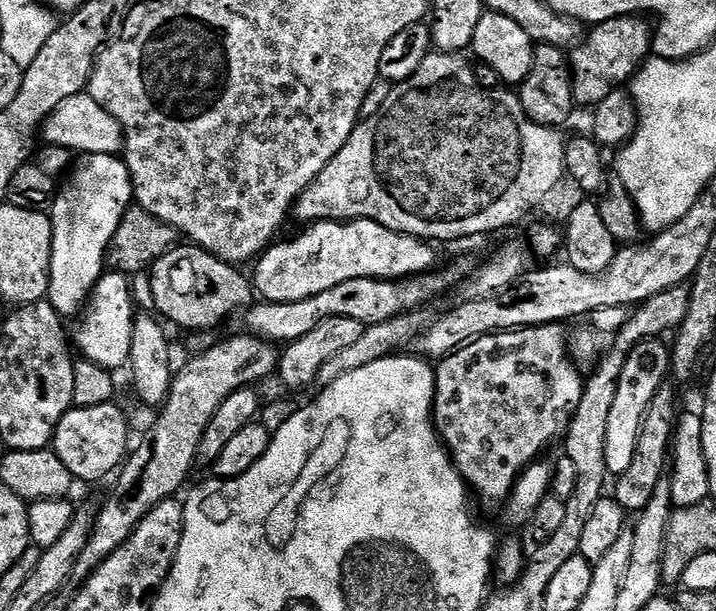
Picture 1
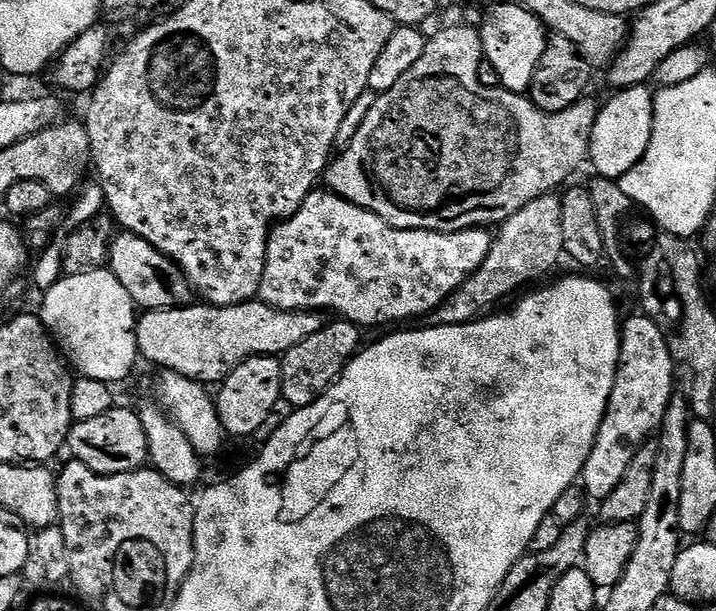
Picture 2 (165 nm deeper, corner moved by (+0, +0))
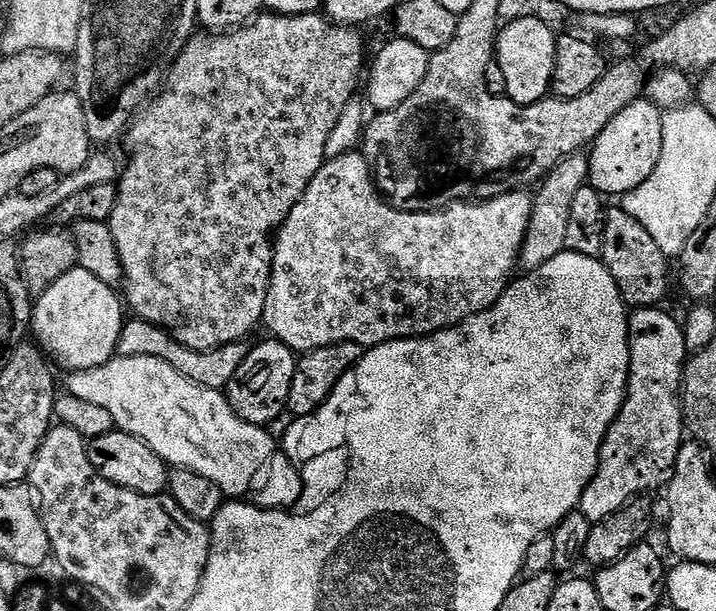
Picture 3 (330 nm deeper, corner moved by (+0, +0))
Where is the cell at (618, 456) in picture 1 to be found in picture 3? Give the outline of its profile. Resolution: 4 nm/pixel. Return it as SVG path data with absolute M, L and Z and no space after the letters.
M663 307L638 308L629 315L628 331L630 339L630 370L628 371L628 396L624 399L622 410L604 439L600 451L600 465L592 481L584 487L580 499L579 512L592 525L618 514L633 500L652 494L655 488L663 489L672 480L676 469L680 447L686 443L686 425L682 389L684 386L685 364L688 363L690 351L684 337L684 324L675 320Z

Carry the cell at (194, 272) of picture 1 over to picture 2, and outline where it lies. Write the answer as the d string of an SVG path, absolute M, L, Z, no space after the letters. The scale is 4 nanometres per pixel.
M121 231L113 239L107 267L130 294L137 309L182 308L193 303L194 289L184 271L173 264L166 254L133 232Z

